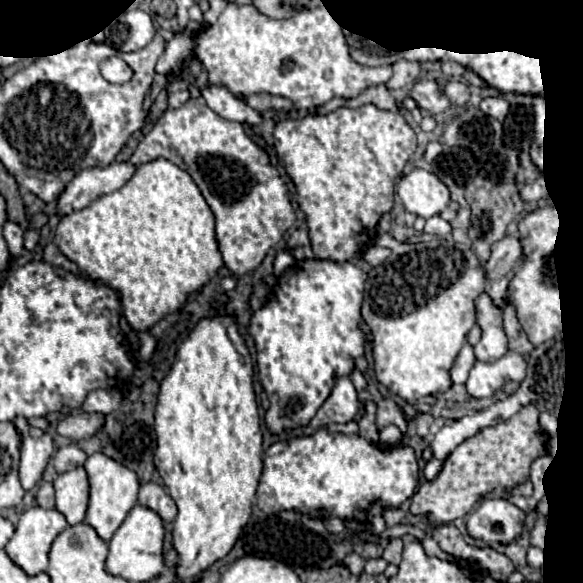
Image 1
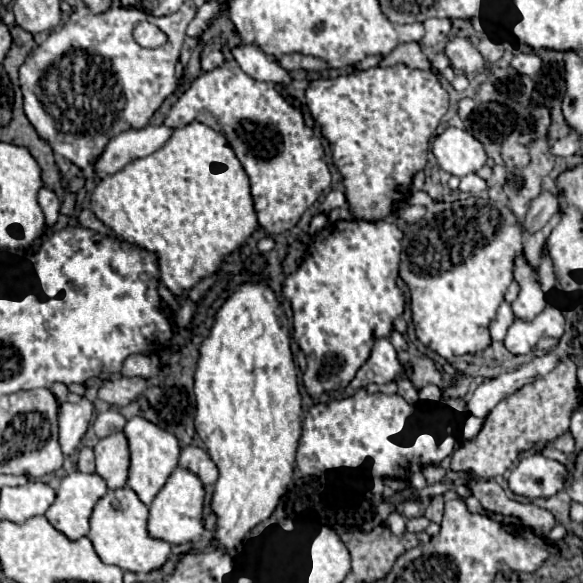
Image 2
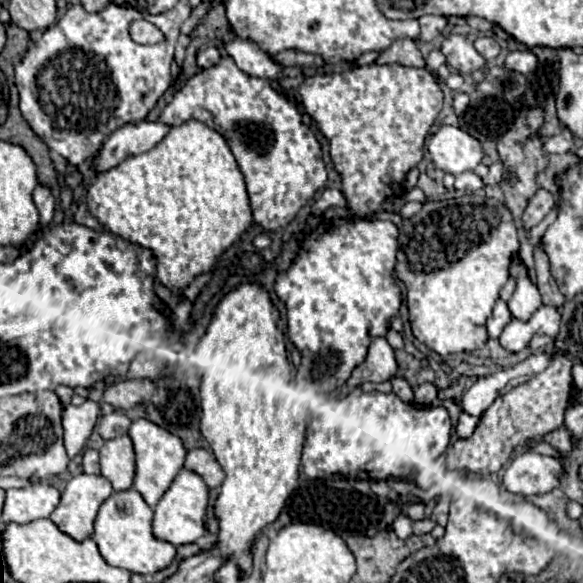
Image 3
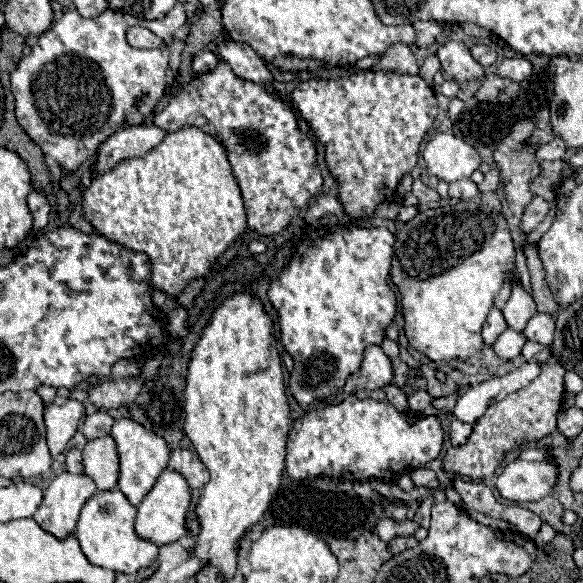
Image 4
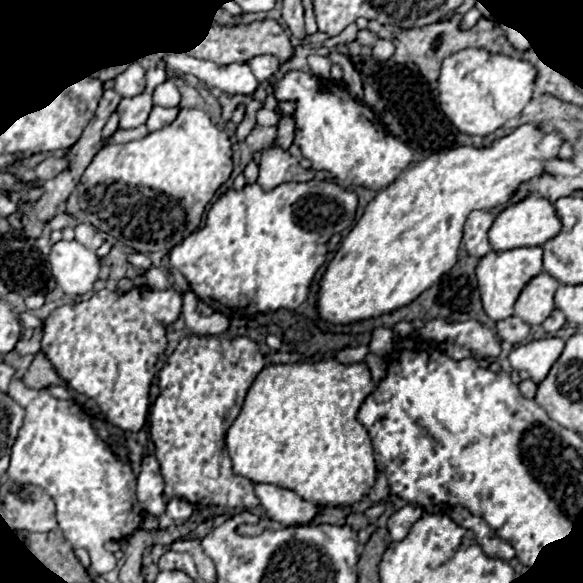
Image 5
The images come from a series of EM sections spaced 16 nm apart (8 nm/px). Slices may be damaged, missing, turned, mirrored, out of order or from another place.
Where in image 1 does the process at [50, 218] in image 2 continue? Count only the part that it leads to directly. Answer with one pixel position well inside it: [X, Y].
[14, 237]

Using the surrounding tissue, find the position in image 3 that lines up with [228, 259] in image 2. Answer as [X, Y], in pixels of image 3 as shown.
[223, 256]

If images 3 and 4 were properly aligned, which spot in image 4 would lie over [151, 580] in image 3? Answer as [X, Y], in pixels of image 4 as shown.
[134, 580]

